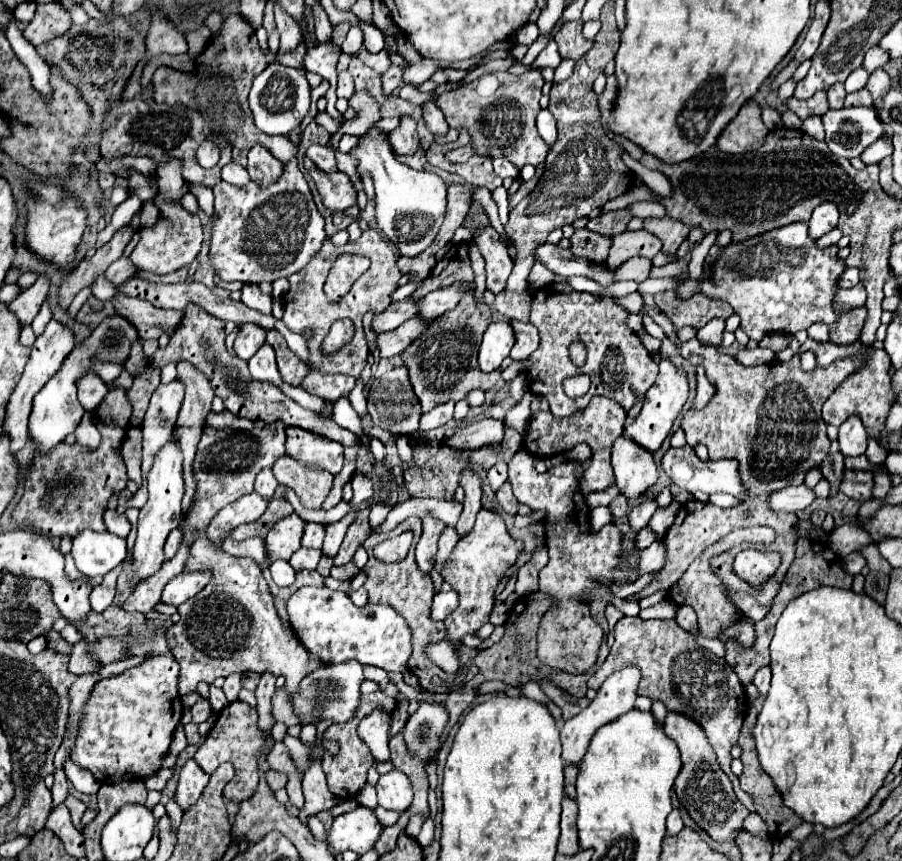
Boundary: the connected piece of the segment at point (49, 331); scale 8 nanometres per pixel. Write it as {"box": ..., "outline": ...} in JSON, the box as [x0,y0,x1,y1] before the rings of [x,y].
{"box":[4,319,74,453],"outline":[[[54,319],[48,323],[44,335],[40,335],[32,347],[32,355],[26,363],[26,369],[16,385],[16,389],[12,391],[12,397],[8,399],[6,405],[6,419],[4,419],[4,433],[10,437],[10,451],[18,453],[26,439],[28,439],[28,417],[30,417],[30,409],[32,409],[32,399],[34,395],[48,383],[48,379],[52,375],[58,373],[58,369],[62,367],[64,359],[68,357],[68,353],[74,349],[74,335],[70,329],[62,327],[60,323],[56,323]]]}

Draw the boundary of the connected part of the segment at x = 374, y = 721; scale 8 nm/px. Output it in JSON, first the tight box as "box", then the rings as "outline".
{"box":[358,709,390,761],"outline":[[[374,709],[368,717],[364,717],[358,725],[358,737],[370,747],[374,759],[388,761],[388,739],[390,739],[390,713],[384,709]]]}

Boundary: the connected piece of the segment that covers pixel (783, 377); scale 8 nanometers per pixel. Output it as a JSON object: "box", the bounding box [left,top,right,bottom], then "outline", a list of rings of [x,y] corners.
{"box":[634,339,864,599],"outline":[[[696,339],[680,345],[680,353],[684,359],[700,363],[706,371],[708,381],[716,389],[714,397],[702,409],[688,409],[684,413],[680,427],[686,435],[686,443],[692,447],[696,443],[704,443],[708,447],[710,461],[736,459],[740,463],[738,471],[746,489],[746,497],[730,509],[714,507],[696,499],[682,504],[672,527],[662,539],[666,549],[666,563],[654,575],[650,585],[634,595],[636,599],[670,589],[682,577],[694,557],[708,545],[734,529],[750,525],[768,525],[776,531],[774,551],[780,551],[784,555],[784,565],[780,565],[778,571],[788,571],[798,541],[798,517],[796,513],[770,509],[768,499],[778,489],[784,489],[788,485],[802,485],[806,473],[818,467],[828,455],[830,439],[826,437],[826,423],[822,421],[820,409],[828,395],[834,391],[834,385],[824,383],[846,379],[856,369],[864,367],[864,353],[838,359],[828,367],[816,367],[810,373],[800,367],[800,355],[794,355],[786,363],[770,361],[766,365],[744,367],[730,355],[720,353],[718,347],[704,347]]]}

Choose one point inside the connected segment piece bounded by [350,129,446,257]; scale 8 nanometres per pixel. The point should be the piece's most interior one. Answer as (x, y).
(410, 205)

